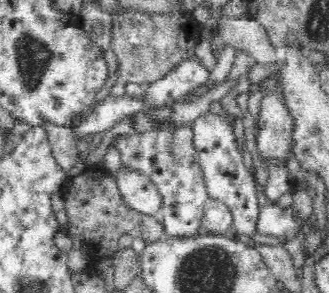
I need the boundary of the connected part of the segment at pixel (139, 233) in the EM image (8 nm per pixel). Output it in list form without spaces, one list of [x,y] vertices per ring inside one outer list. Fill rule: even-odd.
[[[107,171],[80,172],[67,181],[62,194],[68,214],[68,227],[64,231],[71,238],[73,248],[94,261],[114,255],[116,243],[123,233],[129,233],[133,238],[141,237],[146,243],[164,236],[163,226],[154,216],[137,212],[124,203],[116,180]]]

